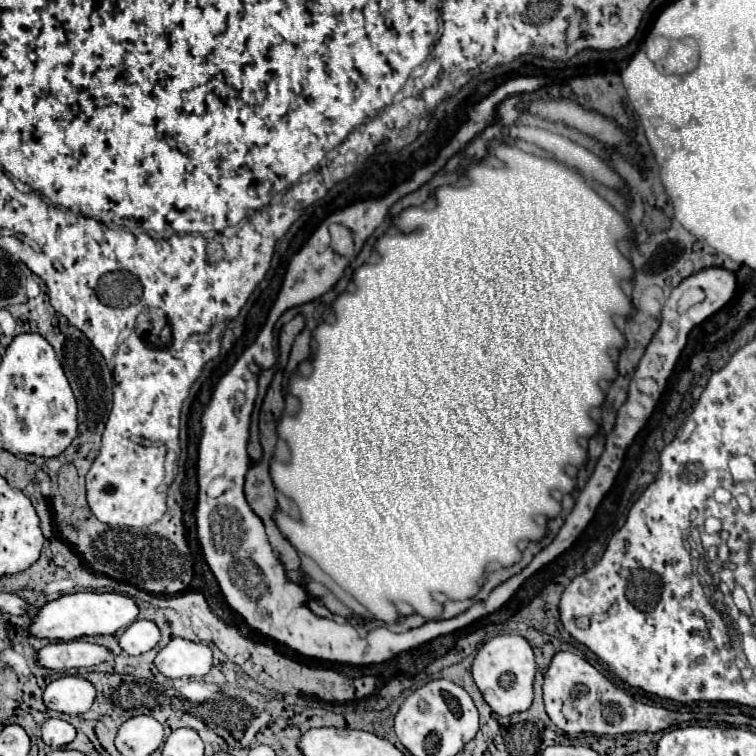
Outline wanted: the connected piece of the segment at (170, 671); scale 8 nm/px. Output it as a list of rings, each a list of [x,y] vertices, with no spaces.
[[[173,639],[159,651],[153,663],[163,675],[171,679],[203,677],[213,667],[213,651],[201,641]]]

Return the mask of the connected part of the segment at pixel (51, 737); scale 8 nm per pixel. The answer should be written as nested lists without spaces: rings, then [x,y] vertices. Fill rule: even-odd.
[[[59,717],[47,719],[41,727],[41,733],[43,733],[43,743],[55,749],[65,747],[75,739],[75,727],[69,721]]]

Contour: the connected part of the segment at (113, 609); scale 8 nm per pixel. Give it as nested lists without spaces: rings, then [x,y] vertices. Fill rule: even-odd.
[[[81,591],[73,595],[61,595],[55,601],[49,601],[33,619],[31,633],[39,639],[57,639],[69,641],[83,635],[111,635],[117,629],[129,627],[139,615],[139,607],[133,597],[121,595],[115,591]]]

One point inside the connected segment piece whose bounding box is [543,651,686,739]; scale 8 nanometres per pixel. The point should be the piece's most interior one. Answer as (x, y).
(578, 699)

